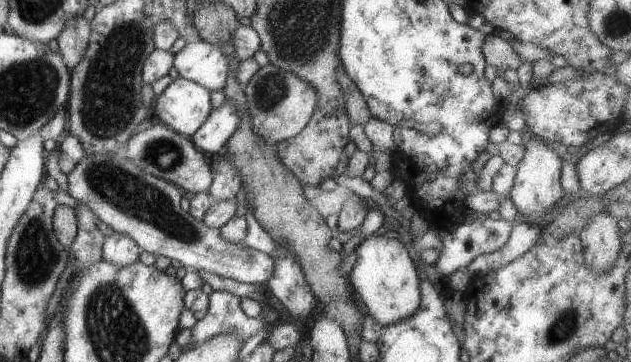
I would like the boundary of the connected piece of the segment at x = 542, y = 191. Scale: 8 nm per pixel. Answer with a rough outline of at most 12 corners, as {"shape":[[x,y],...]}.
{"shape":[[528,139],[508,197],[537,225],[564,195],[563,160]]}

